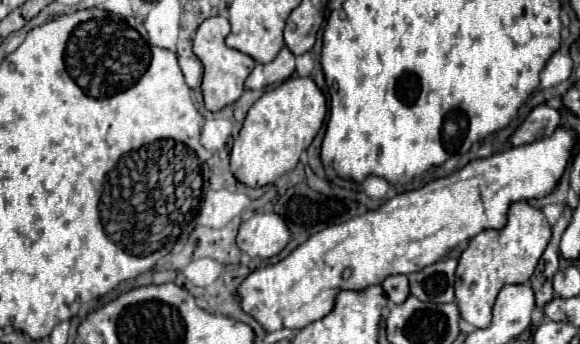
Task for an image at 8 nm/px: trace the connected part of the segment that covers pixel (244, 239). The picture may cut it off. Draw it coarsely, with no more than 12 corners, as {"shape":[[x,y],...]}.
{"shape":[[256,213],[240,225],[238,247],[270,259],[290,241],[284,219]]}

